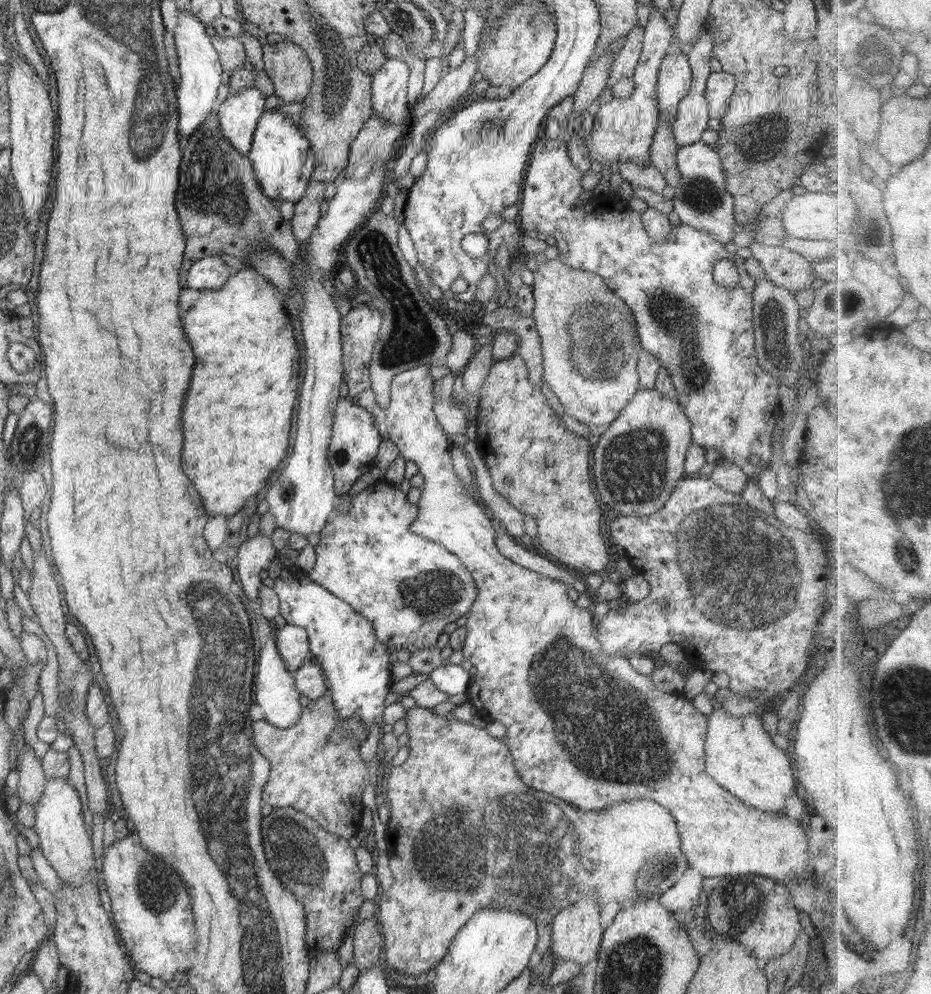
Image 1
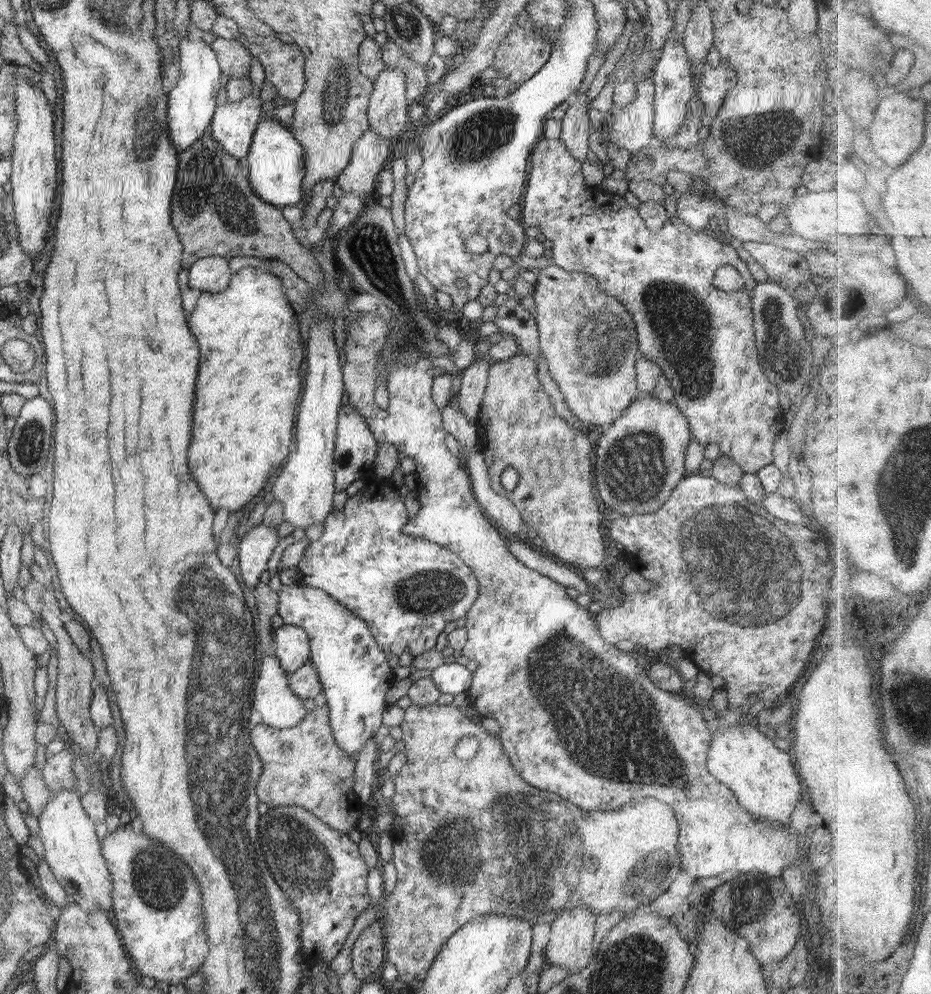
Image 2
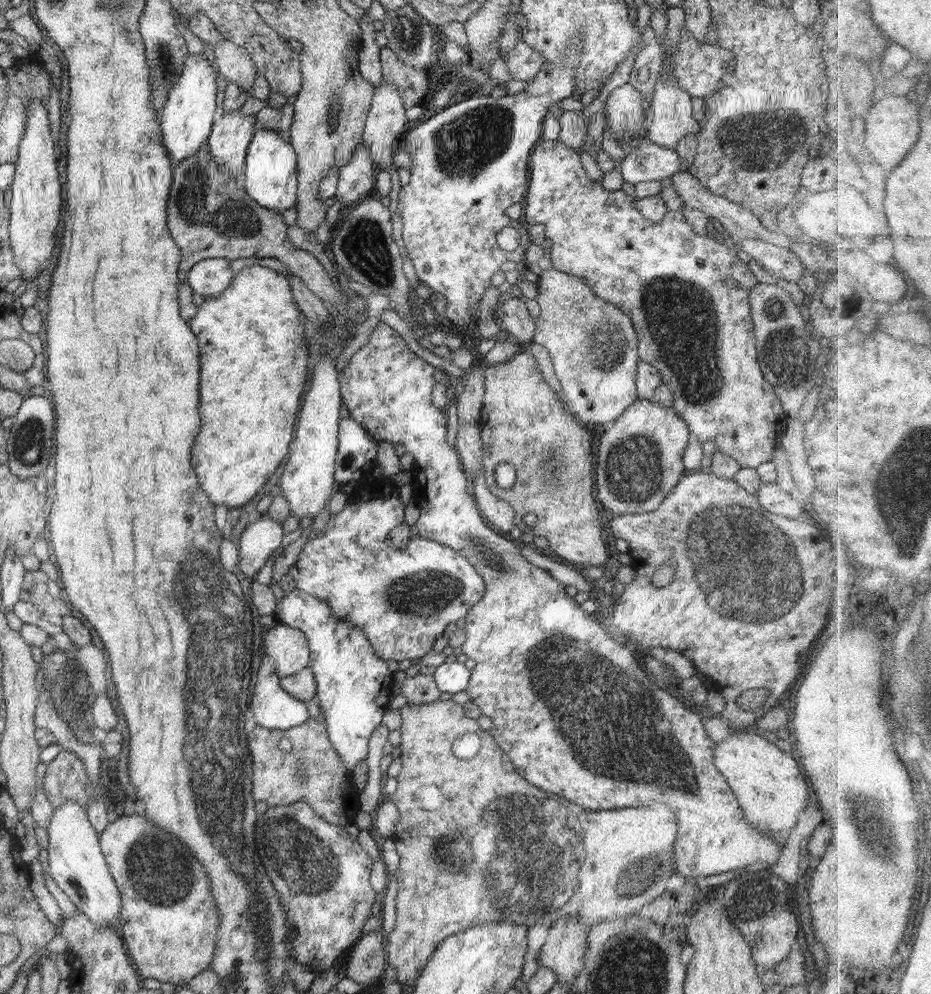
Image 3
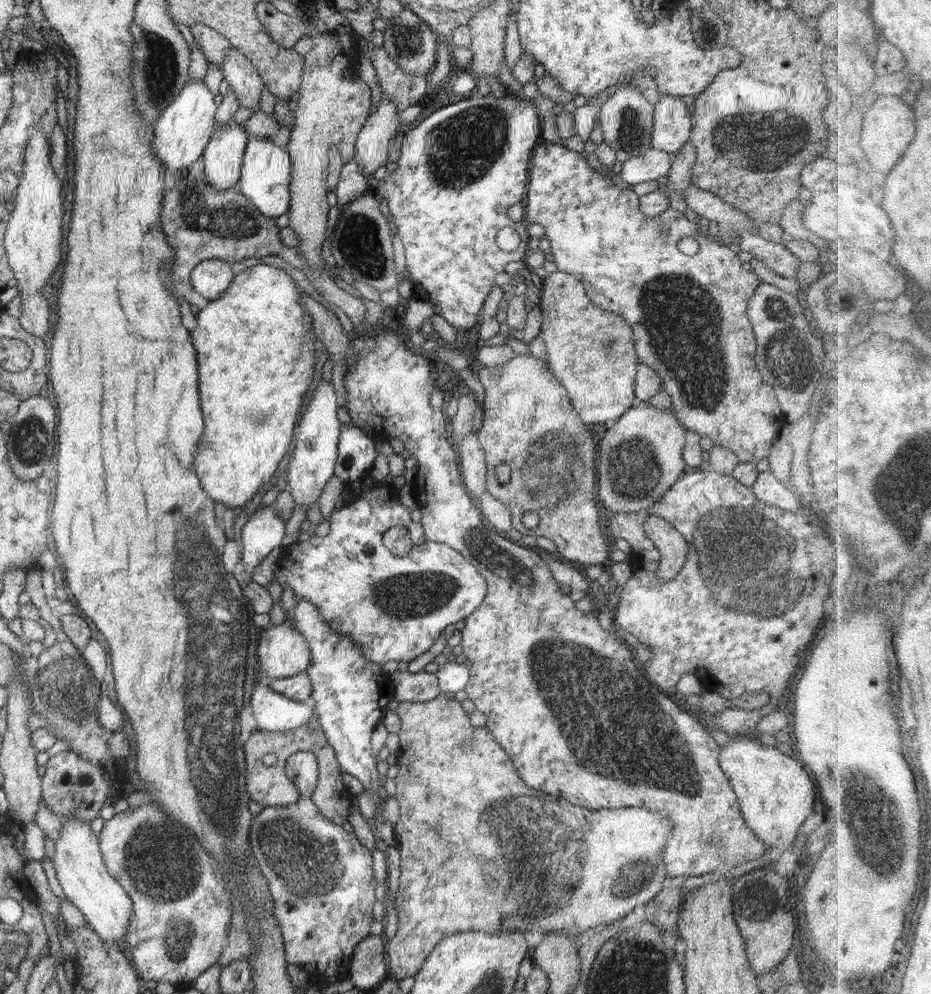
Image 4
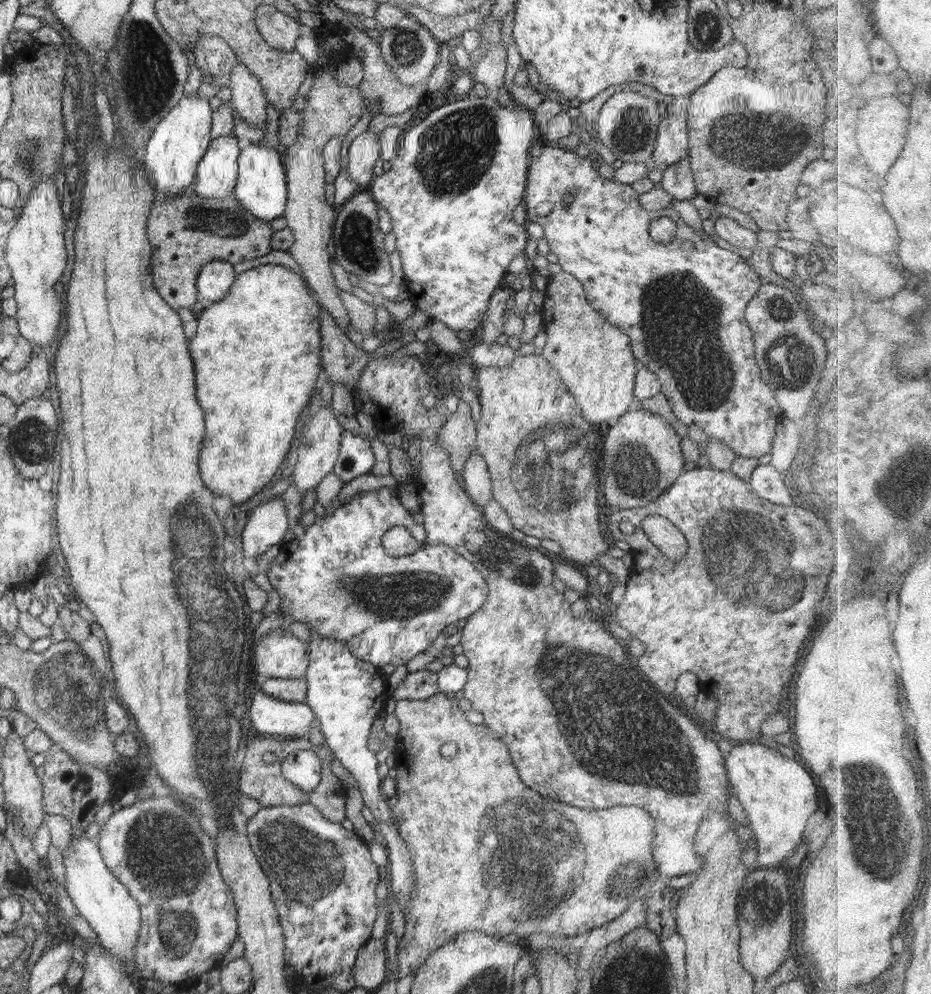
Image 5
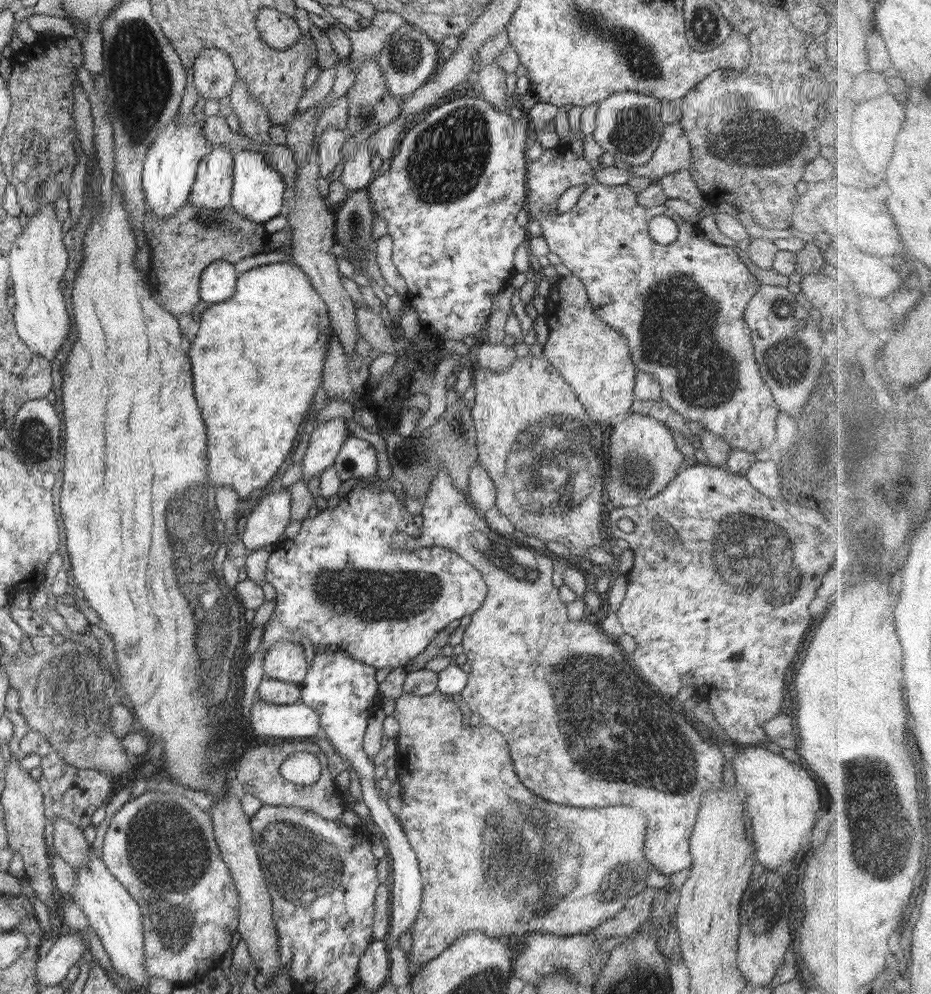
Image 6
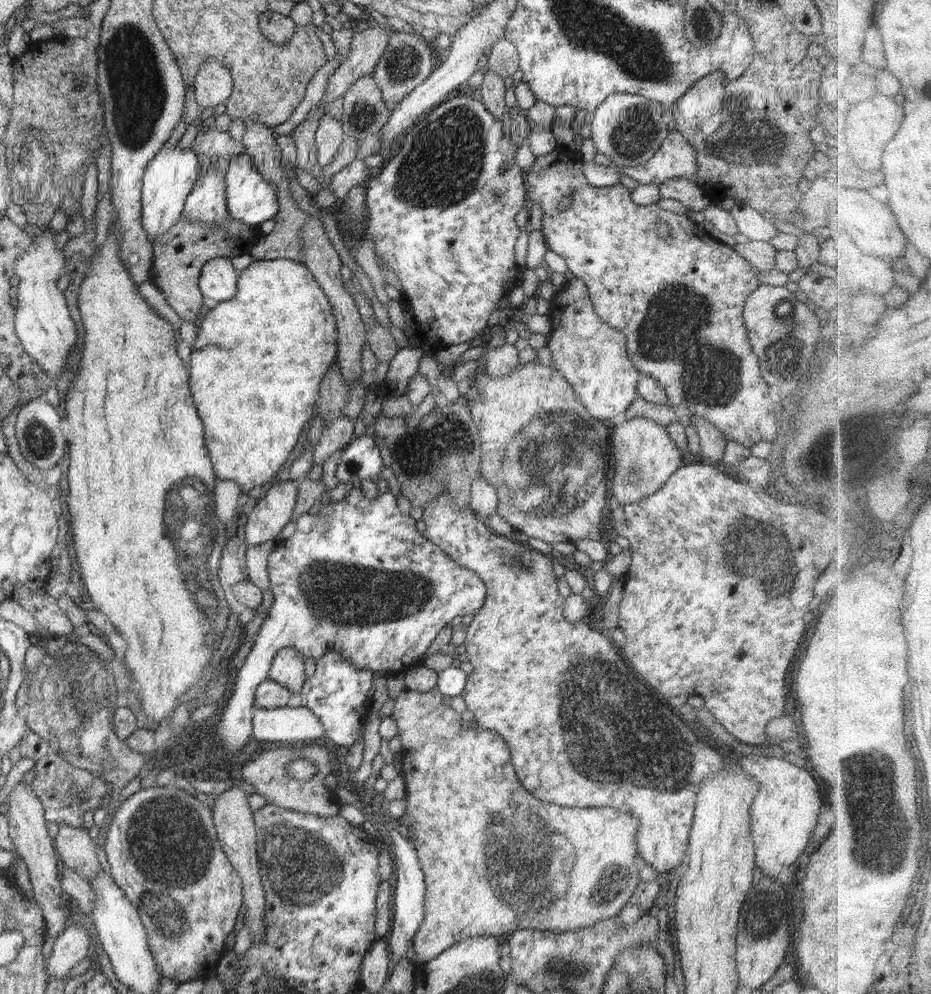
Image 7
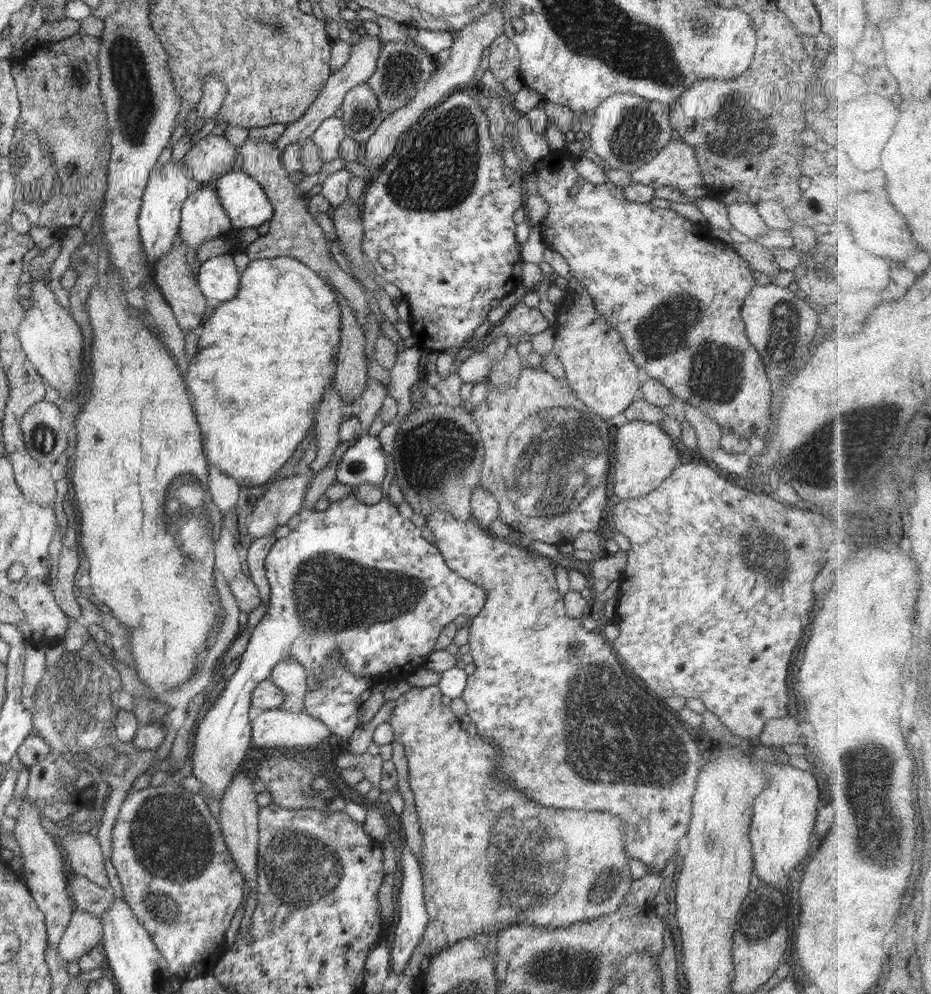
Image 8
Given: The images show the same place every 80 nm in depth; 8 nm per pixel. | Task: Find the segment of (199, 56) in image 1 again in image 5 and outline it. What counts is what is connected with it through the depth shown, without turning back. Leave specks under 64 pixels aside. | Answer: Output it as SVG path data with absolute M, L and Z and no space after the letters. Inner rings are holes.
M198 94L191 97L182 96L178 105L170 110L166 117L156 125L145 146L143 166L148 171L150 181L154 181L155 192L162 198L182 194L197 174L198 162L206 154L211 137L211 122L214 112L209 100L200 99Z

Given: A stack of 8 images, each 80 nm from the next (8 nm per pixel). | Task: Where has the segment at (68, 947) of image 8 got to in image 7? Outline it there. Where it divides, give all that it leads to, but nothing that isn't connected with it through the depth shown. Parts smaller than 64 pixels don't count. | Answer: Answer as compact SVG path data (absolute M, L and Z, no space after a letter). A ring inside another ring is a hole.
M69 923L64 932L57 936L51 955L45 960L49 978L63 978L71 968L91 954L93 948L88 930L80 923Z

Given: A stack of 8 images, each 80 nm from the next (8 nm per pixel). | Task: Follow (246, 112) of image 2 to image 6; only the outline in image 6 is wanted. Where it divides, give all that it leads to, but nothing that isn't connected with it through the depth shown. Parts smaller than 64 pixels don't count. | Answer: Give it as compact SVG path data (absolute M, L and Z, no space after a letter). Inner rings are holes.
M227 146L212 148L199 162L189 202L206 211L228 206L234 186L233 166L233 152Z

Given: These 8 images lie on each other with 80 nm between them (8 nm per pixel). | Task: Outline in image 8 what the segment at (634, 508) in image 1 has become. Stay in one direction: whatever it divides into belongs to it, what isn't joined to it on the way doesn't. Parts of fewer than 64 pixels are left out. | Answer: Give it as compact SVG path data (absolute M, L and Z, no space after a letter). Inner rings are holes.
M628 421L614 434L614 460L610 466L612 490L618 500L635 499L656 490L680 464L681 447L659 424Z

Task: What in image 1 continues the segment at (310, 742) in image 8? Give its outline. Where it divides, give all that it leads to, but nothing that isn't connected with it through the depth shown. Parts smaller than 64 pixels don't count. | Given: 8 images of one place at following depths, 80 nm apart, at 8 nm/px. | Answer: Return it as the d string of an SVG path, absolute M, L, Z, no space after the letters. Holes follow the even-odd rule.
M274 630L268 634L266 645L257 653L253 687L256 704L264 710L266 722L282 729L290 728L298 722L303 707L298 701L299 692L294 684L293 671L286 669L278 653Z

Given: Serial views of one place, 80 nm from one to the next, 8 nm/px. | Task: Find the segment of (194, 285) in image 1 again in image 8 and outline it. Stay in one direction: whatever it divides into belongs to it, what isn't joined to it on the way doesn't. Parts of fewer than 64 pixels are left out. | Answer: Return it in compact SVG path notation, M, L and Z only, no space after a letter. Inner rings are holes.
M224 253L201 264L196 285L206 298L226 302L238 294L239 282L240 272L236 270L233 255Z

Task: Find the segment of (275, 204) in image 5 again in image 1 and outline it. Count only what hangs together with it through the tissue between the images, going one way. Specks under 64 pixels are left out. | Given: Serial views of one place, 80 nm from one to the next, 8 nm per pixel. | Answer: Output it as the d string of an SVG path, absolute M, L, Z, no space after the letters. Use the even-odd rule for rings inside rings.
M283 103L278 110L266 110L256 125L251 149L247 157L256 171L256 179L263 193L280 204L281 200L297 203L312 184L314 174L314 157L308 139L297 127L297 121L292 116L280 113Z

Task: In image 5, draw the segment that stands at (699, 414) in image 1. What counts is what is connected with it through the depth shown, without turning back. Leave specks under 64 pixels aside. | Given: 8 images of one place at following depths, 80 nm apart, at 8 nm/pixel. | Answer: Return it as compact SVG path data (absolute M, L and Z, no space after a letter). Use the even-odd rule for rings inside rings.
M543 145L542 153L532 159L528 167L526 191L523 196L523 202L526 202L525 209L527 210L528 222L538 222L540 226L543 226L544 238L548 241L551 252L558 257L558 264L560 264L564 272L575 276L583 284L586 298L594 307L594 310L597 310L606 318L606 321L618 326L620 331L626 332L626 335L630 337L629 345L633 350L634 358L641 366L649 368L654 374L658 375L658 380L660 380L662 385L661 392L668 398L673 413L680 421L688 426L699 426L708 437L716 437L724 442L724 444L727 444L737 455L759 459L761 456L770 453L776 425L780 420L780 416L785 414L773 395L773 388L761 378L761 370L755 359L755 344L753 343L752 330L745 319L747 304L756 296L760 285L764 281L762 281L761 276L754 270L754 267L747 259L739 255L738 251L724 249L712 239L699 236L692 226L689 226L678 216L672 206L653 211L644 210L639 203L639 194L630 185L610 182L610 180L602 178L597 170L596 162L595 159L591 159L589 156L580 157L574 151L557 148L554 145ZM571 190L578 191L578 193L576 193L576 197L570 202L570 205L564 205L564 196ZM544 202L550 202L552 210L546 216L538 216L536 210ZM660 217L671 218L677 224L677 235L670 244L660 244L650 236L650 222ZM686 242L690 242L694 246L688 252L682 249L682 244L686 244Z

